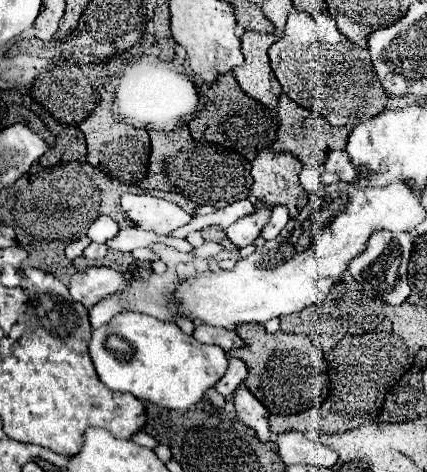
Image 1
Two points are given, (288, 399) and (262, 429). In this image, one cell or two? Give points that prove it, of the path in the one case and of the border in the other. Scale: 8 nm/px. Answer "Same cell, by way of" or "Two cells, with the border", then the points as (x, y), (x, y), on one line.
Two cells, with the border (244, 383), (251, 391), (251, 394), (267, 408), (270, 414)

